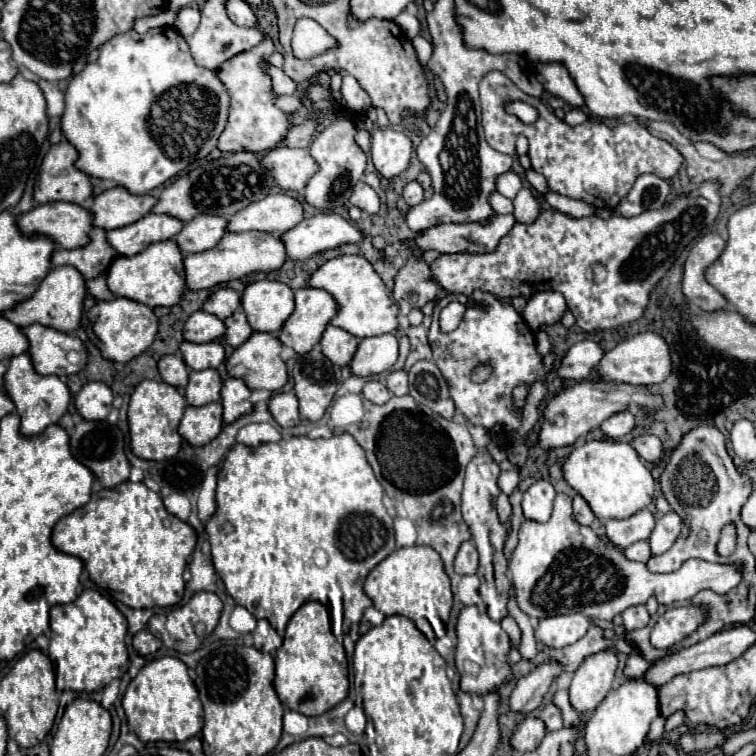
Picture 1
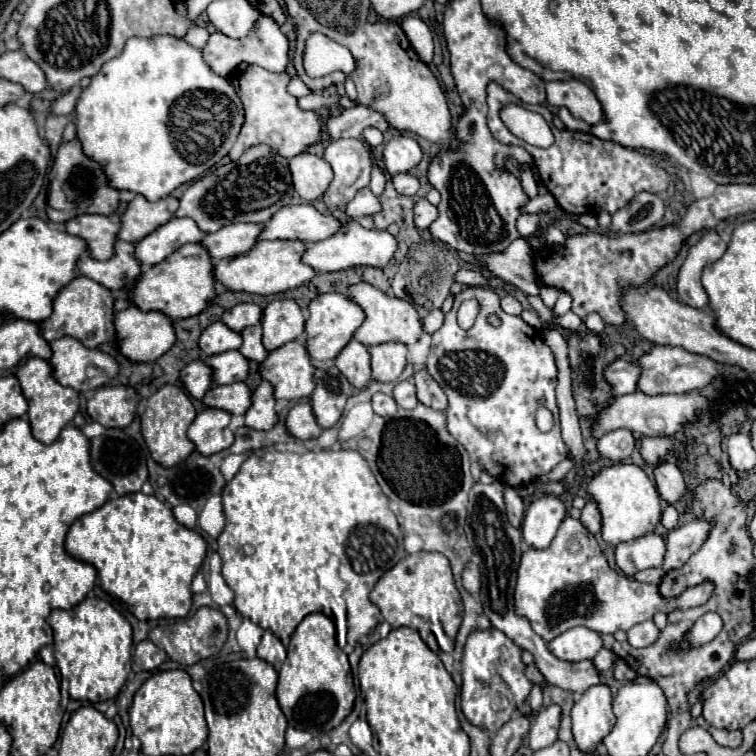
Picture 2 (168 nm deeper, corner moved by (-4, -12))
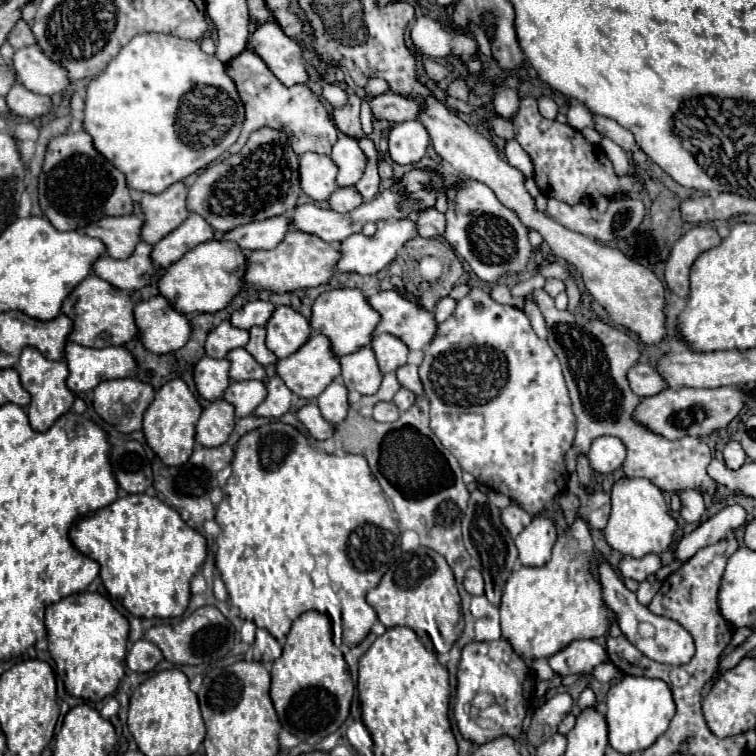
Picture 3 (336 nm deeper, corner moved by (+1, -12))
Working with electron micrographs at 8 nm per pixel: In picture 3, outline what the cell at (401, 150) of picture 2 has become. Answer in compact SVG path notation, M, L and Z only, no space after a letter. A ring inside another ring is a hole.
M418 120L396 124L388 136L390 158L398 164L416 164L430 144L426 128Z

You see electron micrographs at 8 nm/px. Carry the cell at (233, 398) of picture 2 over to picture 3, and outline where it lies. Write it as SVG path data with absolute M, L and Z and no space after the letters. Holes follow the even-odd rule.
M242 380L242 382L232 382L230 388L224 392L224 398L234 404L236 408L236 418L250 416L258 404L264 402L266 398L266 384L260 380Z

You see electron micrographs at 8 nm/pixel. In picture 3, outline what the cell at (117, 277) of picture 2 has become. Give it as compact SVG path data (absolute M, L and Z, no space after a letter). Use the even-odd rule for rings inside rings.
M140 242L134 256L128 260L114 260L110 256L100 256L94 262L94 274L102 280L114 284L120 290L140 290L148 286L154 278L154 262L150 258L152 244Z

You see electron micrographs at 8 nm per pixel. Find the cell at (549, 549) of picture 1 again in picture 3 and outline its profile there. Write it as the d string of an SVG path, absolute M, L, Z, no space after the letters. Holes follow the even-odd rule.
M576 520L562 536L558 536L552 560L546 566L520 568L508 578L500 602L502 638L510 642L524 662L550 658L574 640L604 636L610 622L616 622L614 612L610 612L602 600L598 580L590 572L592 556L594 542L588 524Z

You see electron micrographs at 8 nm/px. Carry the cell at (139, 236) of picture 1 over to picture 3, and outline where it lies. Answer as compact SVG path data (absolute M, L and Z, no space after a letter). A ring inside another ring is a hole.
M190 214L182 226L178 226L174 232L170 232L154 246L154 264L166 268L178 262L188 250L212 238L214 238L212 226L202 216Z

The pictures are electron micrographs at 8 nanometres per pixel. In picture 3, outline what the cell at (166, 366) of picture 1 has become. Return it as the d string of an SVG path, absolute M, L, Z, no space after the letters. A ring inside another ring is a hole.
M204 356L194 368L194 380L200 396L206 400L222 398L222 394L230 386L228 370L230 370L228 360L216 360L216 358Z

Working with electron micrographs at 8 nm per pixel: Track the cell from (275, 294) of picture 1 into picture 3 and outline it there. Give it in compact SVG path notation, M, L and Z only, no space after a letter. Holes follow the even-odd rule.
M278 306L266 324L266 344L278 358L288 358L310 338L310 322L290 306Z

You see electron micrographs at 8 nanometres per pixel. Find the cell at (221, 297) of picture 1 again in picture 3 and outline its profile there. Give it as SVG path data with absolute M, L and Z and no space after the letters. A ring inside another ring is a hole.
M254 300L248 302L244 308L236 310L230 318L230 322L242 330L250 330L252 326L266 326L270 316L274 312L274 304L272 302L264 302L264 300Z

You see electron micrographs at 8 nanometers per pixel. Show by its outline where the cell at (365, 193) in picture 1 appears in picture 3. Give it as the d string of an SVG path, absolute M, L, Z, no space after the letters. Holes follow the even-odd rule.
M354 186L336 188L336 192L328 198L328 204L334 212L350 212L350 210L358 208L358 204L362 204L362 196Z

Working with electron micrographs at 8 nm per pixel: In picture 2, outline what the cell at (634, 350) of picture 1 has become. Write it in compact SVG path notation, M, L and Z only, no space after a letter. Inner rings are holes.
M653 346L649 352L645 352L639 360L637 366L641 370L639 376L639 390L647 396L655 396L655 394L687 394L699 388L705 388L717 374L717 362L713 362L707 356L697 356L691 354L683 348L675 348L675 346Z

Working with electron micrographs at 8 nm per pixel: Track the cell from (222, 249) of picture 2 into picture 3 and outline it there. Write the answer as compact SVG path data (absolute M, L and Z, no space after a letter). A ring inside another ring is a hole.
M274 216L258 224L244 224L242 228L234 228L234 232L226 232L224 240L236 242L242 250L270 250L284 240L290 228L292 222L288 216Z

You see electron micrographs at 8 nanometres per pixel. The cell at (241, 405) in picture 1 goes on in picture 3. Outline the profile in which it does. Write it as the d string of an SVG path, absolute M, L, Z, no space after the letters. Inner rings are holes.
M274 376L266 382L268 388L268 396L266 400L256 408L256 416L266 416L266 418L280 418L282 414L286 414L290 410L290 402L292 402L292 392L286 388L284 380L280 376Z

